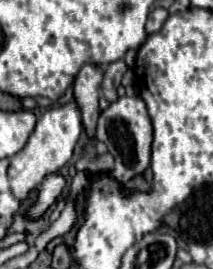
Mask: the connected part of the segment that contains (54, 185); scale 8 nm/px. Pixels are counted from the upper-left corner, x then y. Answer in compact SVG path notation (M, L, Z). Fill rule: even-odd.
M50 174L50 176L46 176L46 180L38 186L38 192L40 192L40 194L38 194L38 202L36 202L36 206L32 206L30 216L32 216L32 218L40 216L50 204L54 204L54 202L60 198L62 190L64 190L64 178L62 178L60 174Z

